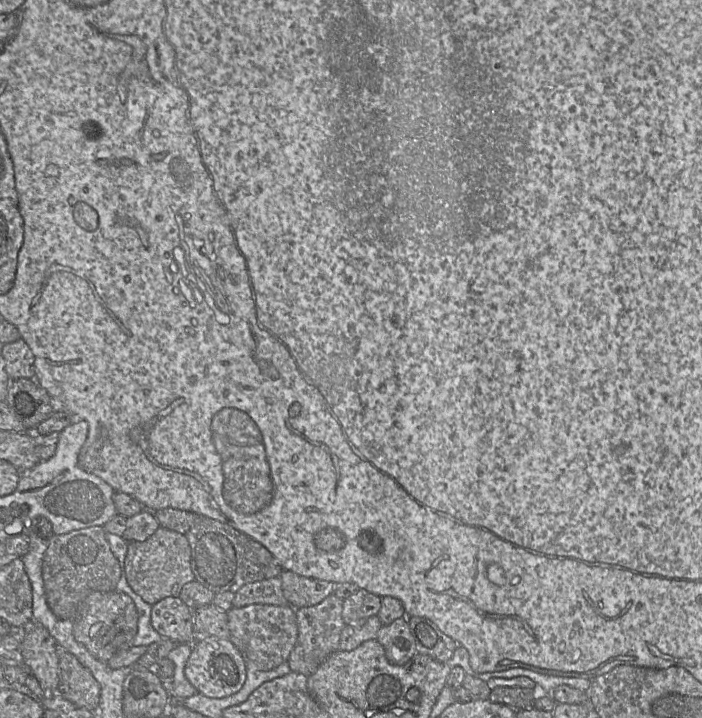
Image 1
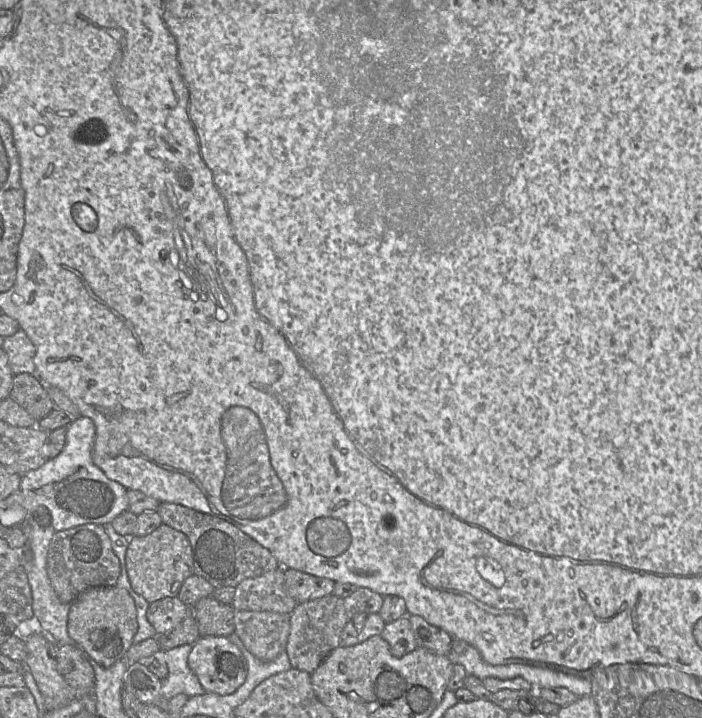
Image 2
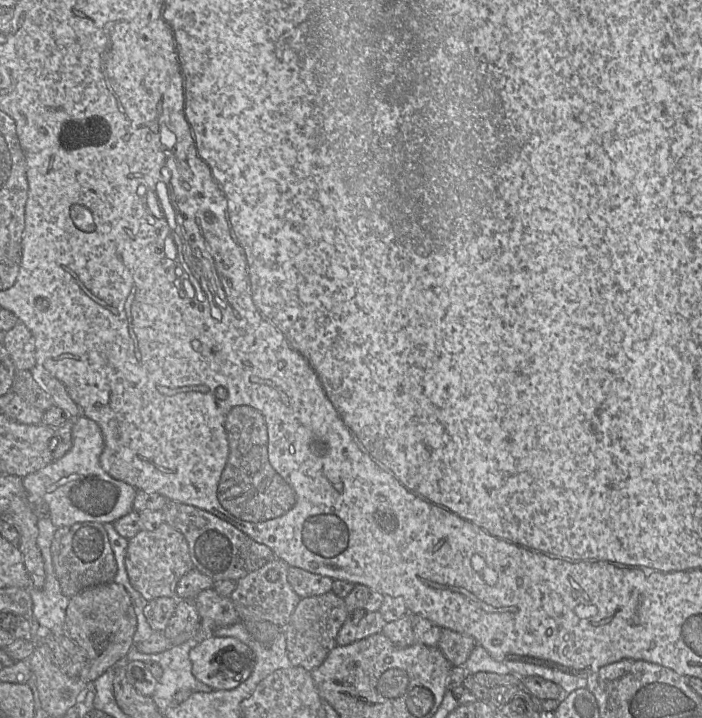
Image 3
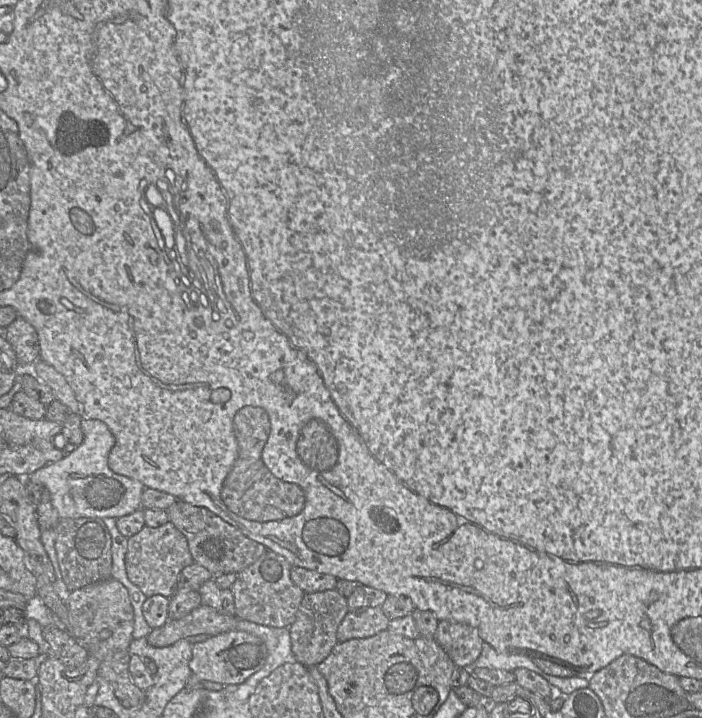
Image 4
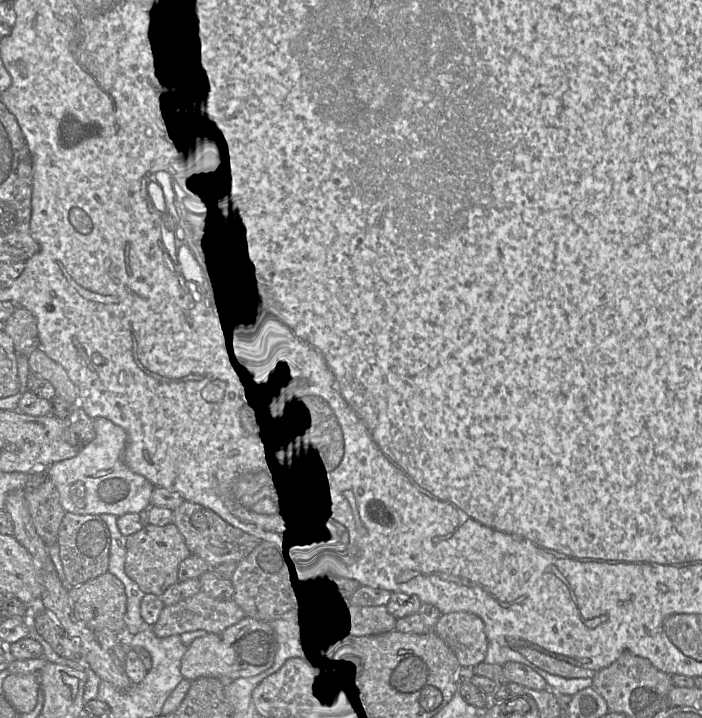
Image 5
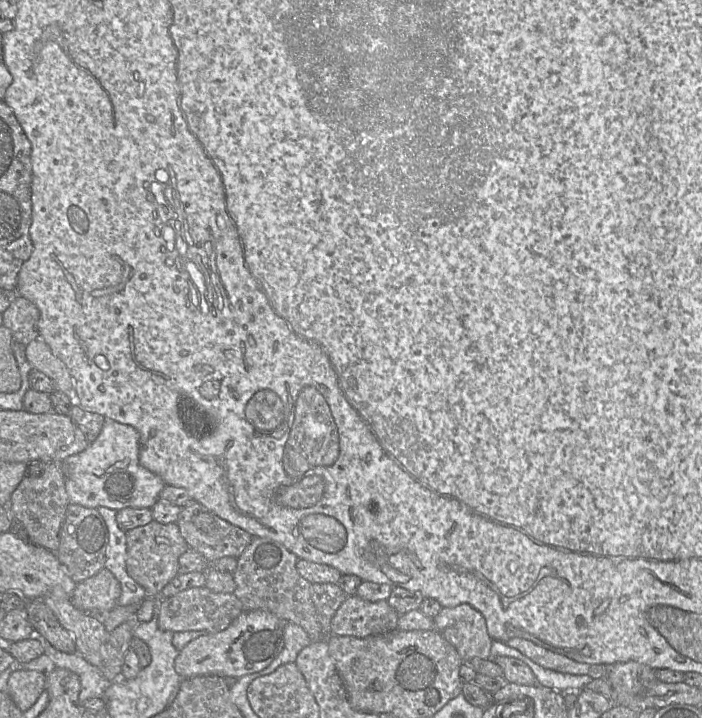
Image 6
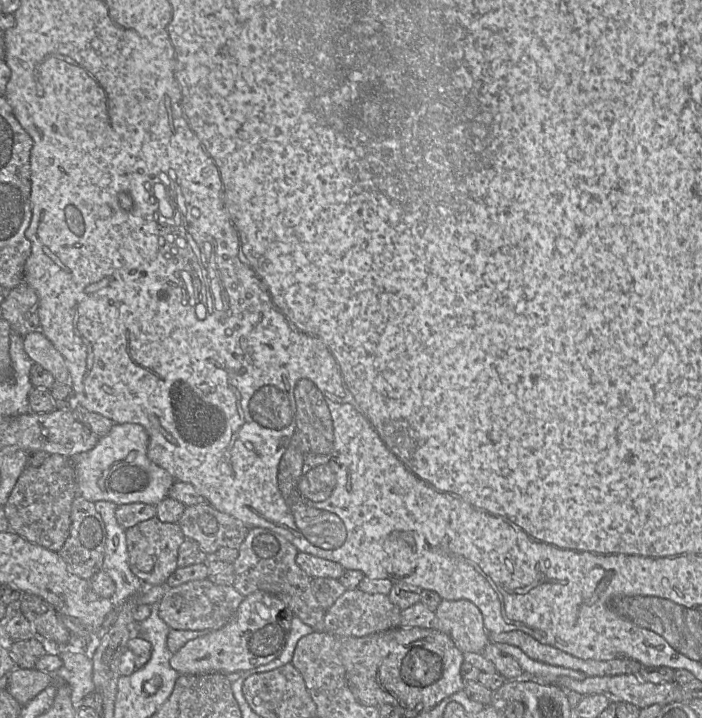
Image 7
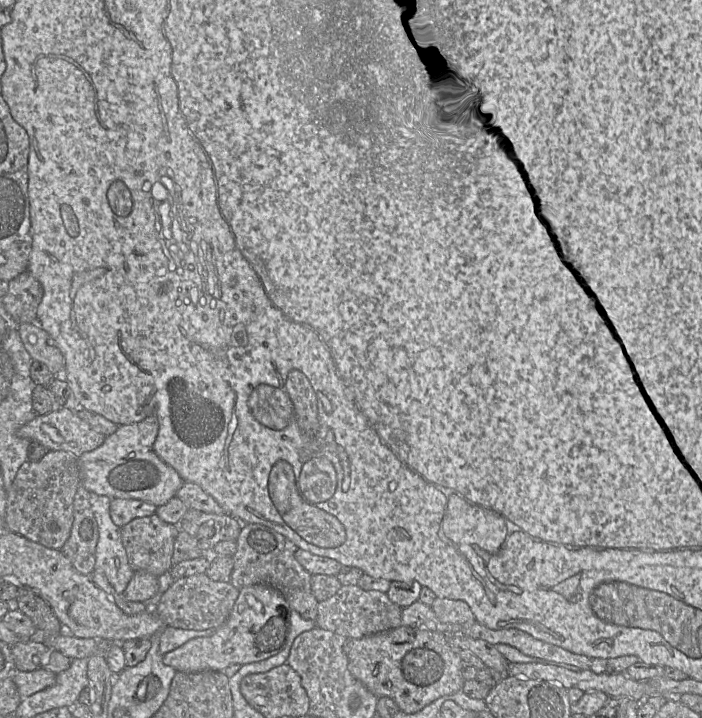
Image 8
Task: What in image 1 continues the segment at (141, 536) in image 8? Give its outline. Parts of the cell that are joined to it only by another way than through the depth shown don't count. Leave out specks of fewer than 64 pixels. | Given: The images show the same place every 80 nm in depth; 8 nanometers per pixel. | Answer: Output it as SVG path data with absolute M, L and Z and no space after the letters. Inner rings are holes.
M161 526L144 541L128 542L125 571L129 586L150 605L166 597L178 597L182 587L195 580L191 567L191 547L187 538Z

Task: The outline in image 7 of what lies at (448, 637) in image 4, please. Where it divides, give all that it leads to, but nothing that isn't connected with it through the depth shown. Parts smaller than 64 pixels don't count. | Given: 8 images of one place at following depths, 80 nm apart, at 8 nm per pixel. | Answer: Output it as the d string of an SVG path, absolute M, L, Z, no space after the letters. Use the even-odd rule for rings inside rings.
M444 600L436 611L437 630L447 634L462 653L483 653L490 643L483 616L469 600Z

